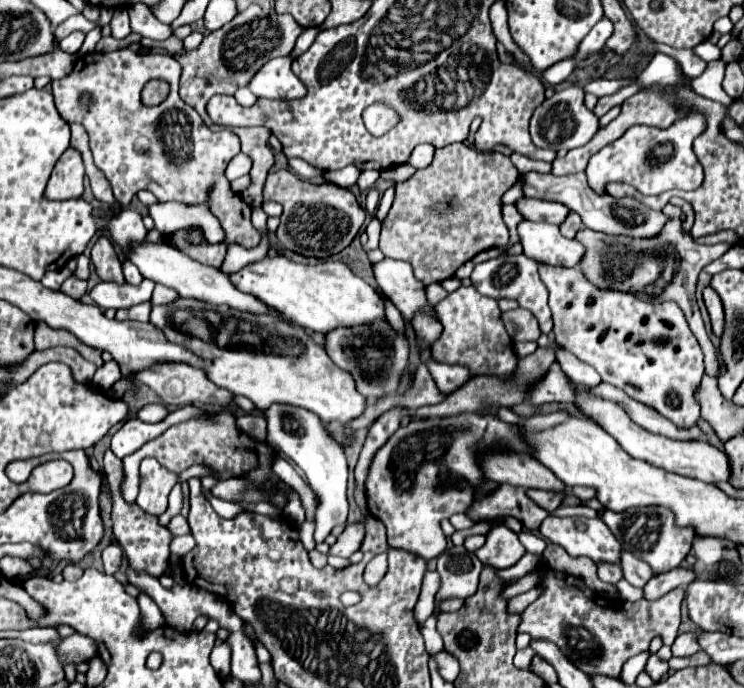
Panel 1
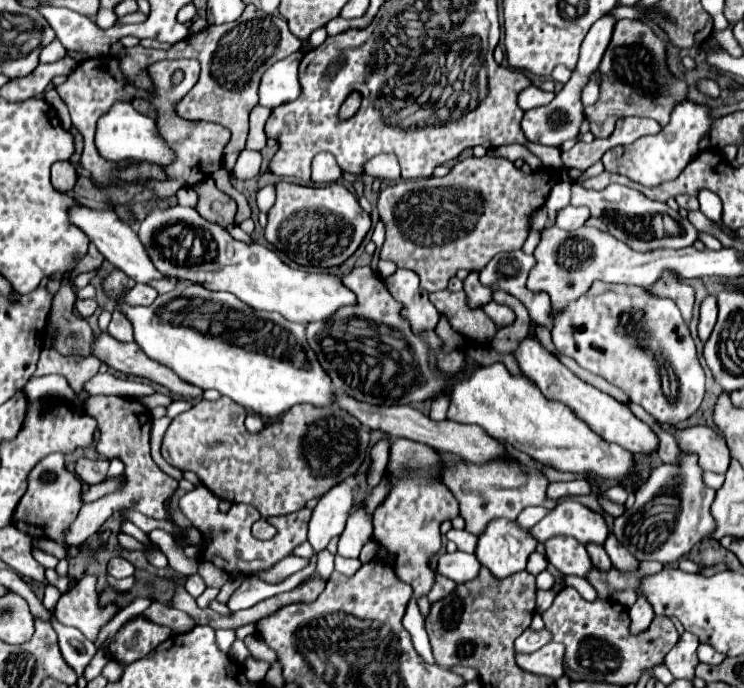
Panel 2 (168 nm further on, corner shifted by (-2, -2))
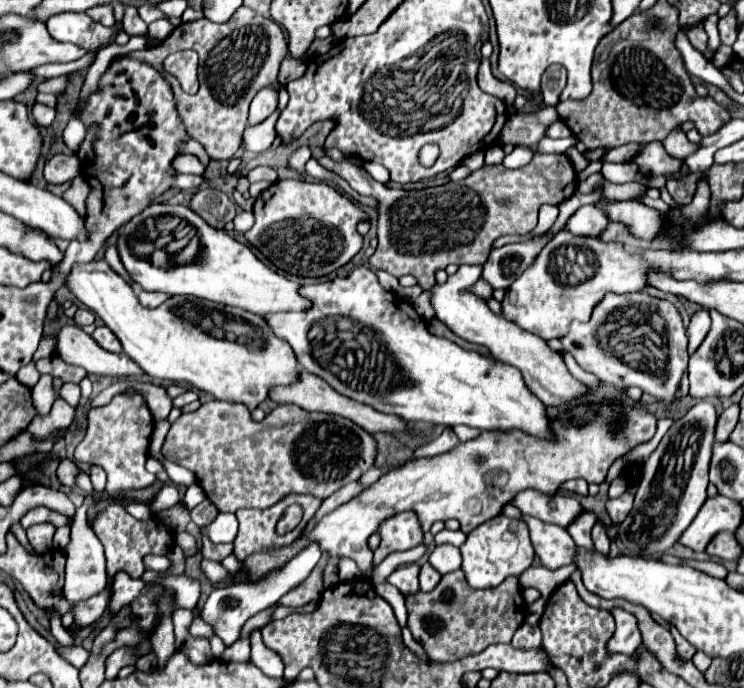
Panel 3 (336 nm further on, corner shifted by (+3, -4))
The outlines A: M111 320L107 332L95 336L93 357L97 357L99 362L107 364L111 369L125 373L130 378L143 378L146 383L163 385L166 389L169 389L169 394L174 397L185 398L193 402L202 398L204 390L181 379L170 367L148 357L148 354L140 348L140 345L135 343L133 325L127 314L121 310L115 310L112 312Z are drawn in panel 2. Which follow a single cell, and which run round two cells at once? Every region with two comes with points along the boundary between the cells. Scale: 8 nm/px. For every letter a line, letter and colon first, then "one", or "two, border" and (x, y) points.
A: two, border (107, 331), (120, 341), (133, 340)

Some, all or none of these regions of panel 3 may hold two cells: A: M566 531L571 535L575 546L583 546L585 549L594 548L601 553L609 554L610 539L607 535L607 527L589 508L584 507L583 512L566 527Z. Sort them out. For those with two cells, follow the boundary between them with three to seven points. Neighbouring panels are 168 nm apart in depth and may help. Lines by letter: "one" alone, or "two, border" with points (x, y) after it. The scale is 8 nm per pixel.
A: two, border (597, 519), (590, 528), (590, 536), (594, 547)

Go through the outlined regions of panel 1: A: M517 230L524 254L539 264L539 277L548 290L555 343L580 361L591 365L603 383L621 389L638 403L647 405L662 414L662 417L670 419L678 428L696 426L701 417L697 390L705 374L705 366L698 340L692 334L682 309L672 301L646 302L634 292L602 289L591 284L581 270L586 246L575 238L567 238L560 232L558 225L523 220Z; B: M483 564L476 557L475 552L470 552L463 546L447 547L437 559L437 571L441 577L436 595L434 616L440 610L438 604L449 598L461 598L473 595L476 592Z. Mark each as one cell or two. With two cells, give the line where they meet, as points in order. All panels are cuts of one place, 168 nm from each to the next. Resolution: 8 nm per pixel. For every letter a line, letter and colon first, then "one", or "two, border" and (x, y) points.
A: two, border (539, 264), (576, 267), (580, 269)
B: one

